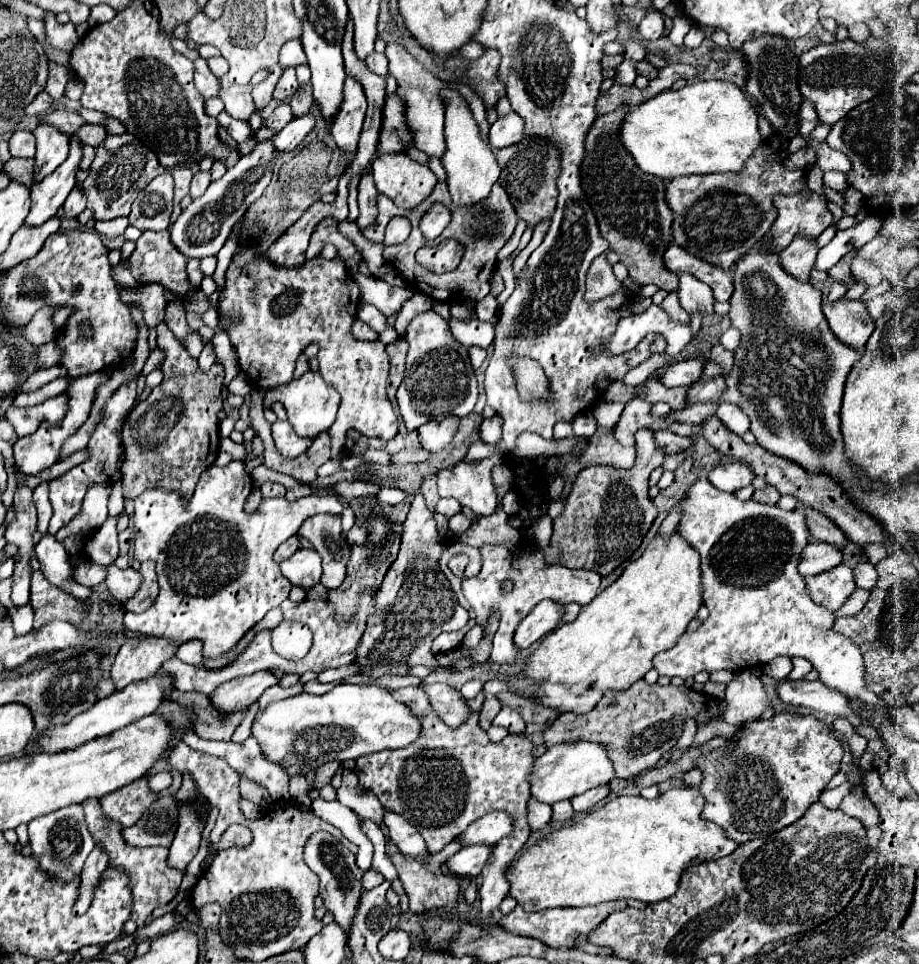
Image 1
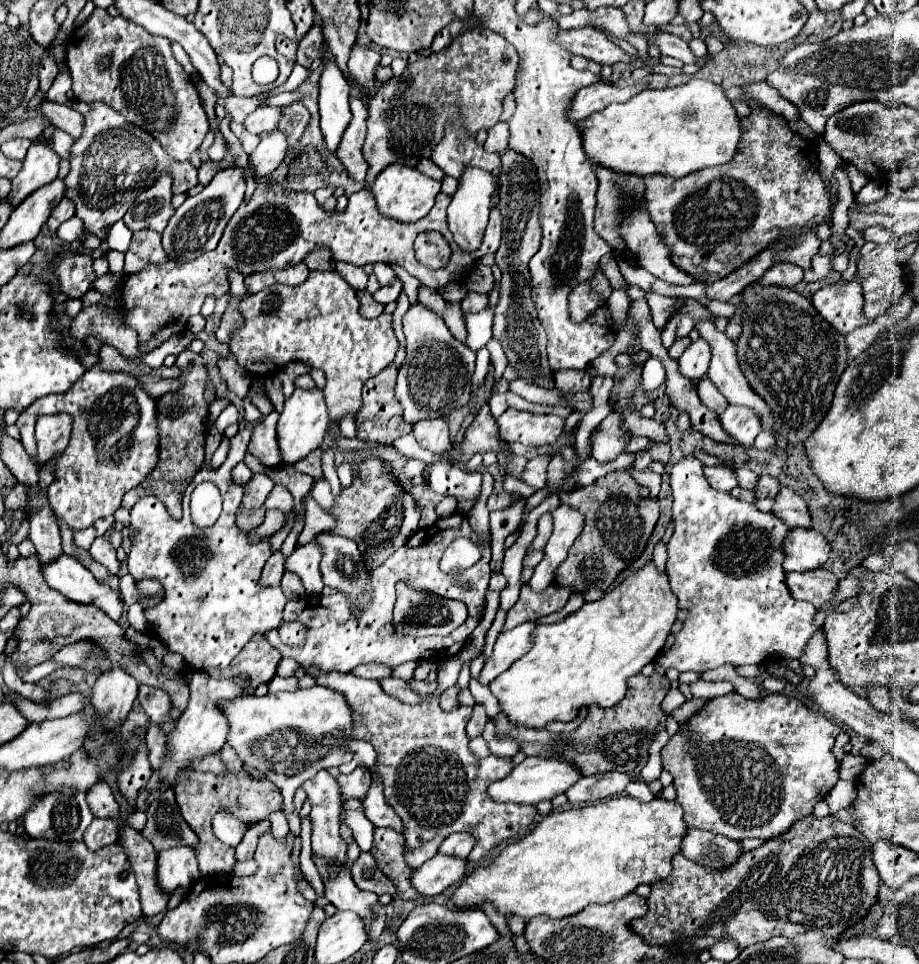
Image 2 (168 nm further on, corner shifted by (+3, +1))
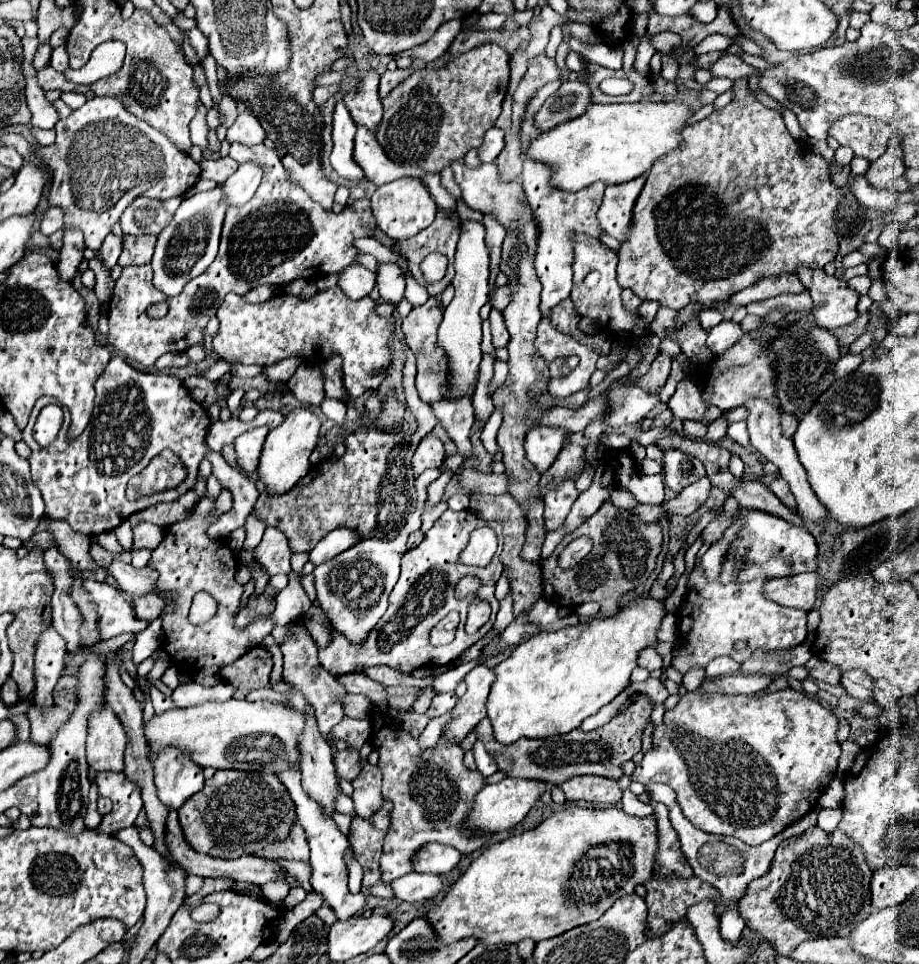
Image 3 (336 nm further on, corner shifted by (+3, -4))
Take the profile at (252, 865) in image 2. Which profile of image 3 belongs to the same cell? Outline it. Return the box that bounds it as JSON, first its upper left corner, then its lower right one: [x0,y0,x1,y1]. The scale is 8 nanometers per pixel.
[267,859,313,893]

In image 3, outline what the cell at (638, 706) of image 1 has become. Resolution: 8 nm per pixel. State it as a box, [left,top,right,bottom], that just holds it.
[475,695,651,785]

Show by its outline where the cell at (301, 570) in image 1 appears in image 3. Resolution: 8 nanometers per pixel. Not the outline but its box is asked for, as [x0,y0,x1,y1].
[309,527,361,565]

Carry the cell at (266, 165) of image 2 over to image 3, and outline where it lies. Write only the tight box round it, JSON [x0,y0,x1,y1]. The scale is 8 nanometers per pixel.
[223,163,263,207]

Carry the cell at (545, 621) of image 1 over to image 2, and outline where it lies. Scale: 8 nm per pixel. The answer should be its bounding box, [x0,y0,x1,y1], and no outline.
[477,620,537,686]

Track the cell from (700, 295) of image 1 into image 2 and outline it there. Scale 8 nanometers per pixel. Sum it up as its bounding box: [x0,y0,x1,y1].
[695,320,773,430]

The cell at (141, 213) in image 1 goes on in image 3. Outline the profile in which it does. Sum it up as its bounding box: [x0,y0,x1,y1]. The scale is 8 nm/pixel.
[121,197,171,235]

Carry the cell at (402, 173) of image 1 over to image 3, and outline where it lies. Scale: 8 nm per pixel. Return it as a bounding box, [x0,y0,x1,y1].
[371,177,437,241]

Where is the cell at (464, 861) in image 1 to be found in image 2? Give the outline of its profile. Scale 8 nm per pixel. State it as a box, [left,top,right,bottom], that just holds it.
[413,854,467,896]

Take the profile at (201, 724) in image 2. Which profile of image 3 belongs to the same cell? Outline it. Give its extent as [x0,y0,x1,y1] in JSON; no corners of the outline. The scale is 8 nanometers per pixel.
[155,747,203,809]

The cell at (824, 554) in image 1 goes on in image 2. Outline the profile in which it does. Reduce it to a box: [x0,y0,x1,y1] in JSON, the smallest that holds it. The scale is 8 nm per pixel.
[785,528,831,572]

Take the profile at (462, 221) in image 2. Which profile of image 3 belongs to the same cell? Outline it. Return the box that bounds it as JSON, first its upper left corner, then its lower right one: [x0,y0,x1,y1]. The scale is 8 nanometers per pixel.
[437,221,489,401]

